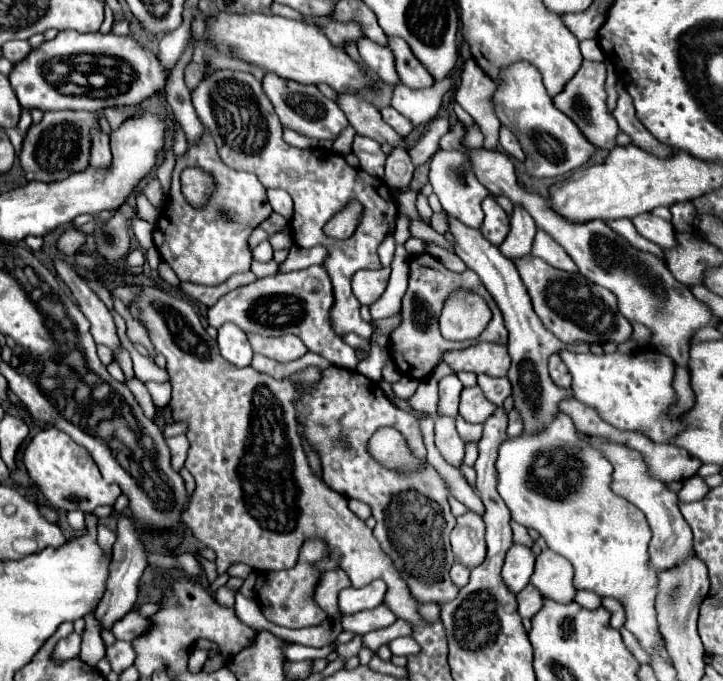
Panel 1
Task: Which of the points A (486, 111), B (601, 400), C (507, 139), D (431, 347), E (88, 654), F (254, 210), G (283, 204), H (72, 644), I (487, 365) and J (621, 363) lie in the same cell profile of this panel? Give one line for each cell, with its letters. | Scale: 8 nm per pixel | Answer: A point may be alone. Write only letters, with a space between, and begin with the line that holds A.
A
B J
C
D
E
F
G
H
I

